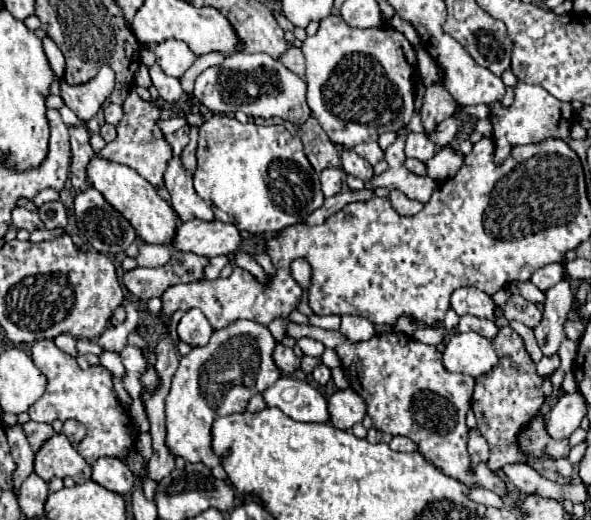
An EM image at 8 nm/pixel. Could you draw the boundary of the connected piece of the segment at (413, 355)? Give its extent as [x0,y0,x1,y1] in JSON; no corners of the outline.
[287,322,509,496]

